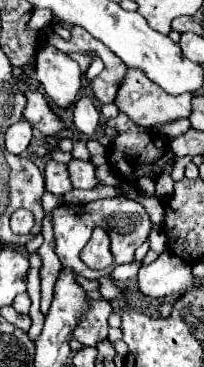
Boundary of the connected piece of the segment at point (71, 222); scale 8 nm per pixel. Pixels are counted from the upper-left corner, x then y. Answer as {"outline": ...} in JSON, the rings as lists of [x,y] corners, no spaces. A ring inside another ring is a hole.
{"outline":[[[117,197],[117,199],[99,199],[99,201],[93,201],[93,203],[87,203],[87,205],[71,205],[71,207],[59,205],[53,211],[53,229],[55,229],[55,233],[53,233],[55,235],[55,253],[57,253],[57,257],[61,261],[61,265],[65,269],[75,269],[75,273],[81,275],[81,277],[99,279],[99,277],[109,277],[113,267],[133,261],[135,249],[151,233],[151,221],[149,221],[149,217],[147,217],[147,213],[145,213],[145,209],[143,209],[143,205],[139,201]],[[95,225],[103,225],[109,231],[109,237],[111,237],[113,263],[107,269],[101,269],[101,271],[95,271],[95,269],[87,267],[79,259],[79,253],[87,245],[87,241],[91,237],[91,229]]]}

